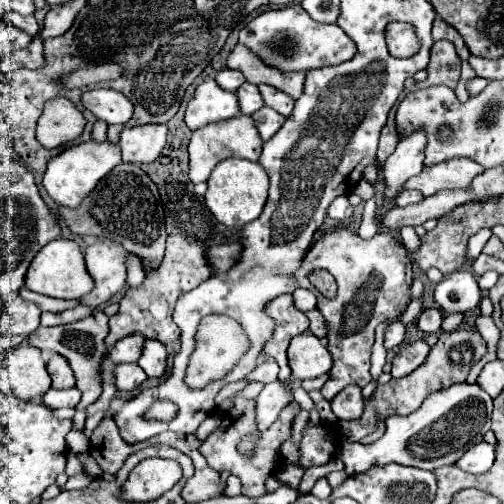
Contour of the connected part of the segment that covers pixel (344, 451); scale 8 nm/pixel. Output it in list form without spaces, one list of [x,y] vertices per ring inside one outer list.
[[[452,384],[444,390],[426,396],[422,406],[410,416],[390,416],[386,420],[386,434],[374,444],[340,442],[336,456],[346,464],[346,474],[352,476],[360,470],[368,470],[380,464],[404,464],[422,470],[434,470],[438,466],[456,464],[464,450],[482,442],[482,434],[490,430],[492,398],[478,384]]]

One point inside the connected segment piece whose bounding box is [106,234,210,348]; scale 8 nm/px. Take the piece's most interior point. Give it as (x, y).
(182, 268)

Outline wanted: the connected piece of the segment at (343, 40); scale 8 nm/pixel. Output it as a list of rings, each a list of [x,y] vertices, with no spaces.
[[[300,4],[262,12],[240,30],[240,44],[256,54],[264,64],[282,72],[308,72],[314,68],[336,66],[356,54],[356,44],[342,32],[340,26],[312,22]]]

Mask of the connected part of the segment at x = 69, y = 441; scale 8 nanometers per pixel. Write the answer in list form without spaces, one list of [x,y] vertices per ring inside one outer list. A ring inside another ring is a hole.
[[[71,430],[65,437],[66,446],[69,452],[78,454],[90,449],[90,440],[84,435],[82,430]]]

